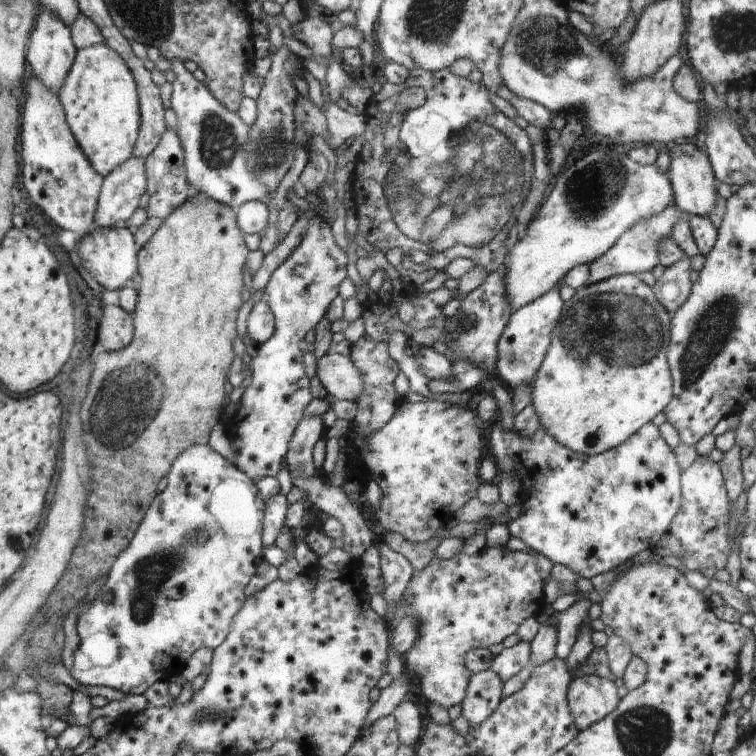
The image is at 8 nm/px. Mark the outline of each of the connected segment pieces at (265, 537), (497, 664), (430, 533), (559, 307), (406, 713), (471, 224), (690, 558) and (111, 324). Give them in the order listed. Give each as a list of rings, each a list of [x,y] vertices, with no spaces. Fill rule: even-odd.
[[[280,493],[265,502],[261,533],[263,549],[275,545],[275,540],[279,539],[289,506],[286,496]]]
[[[520,641],[516,646],[506,648],[494,657],[491,670],[503,683],[508,682],[529,665],[530,653],[529,643]]]
[[[429,399],[416,403],[404,401],[378,432],[370,434],[364,442],[355,442],[364,465],[368,466],[372,479],[382,491],[380,506],[376,508],[374,516],[386,531],[396,532],[414,544],[430,541],[440,531],[448,528],[456,510],[477,497],[482,482],[479,477],[482,438],[474,421],[475,416],[474,410],[466,410],[463,404],[452,405]]]
[[[557,286],[530,304],[512,311],[510,320],[498,340],[495,373],[498,380],[511,391],[518,386],[532,384],[535,380],[535,375],[550,347],[552,332],[563,316],[565,304],[560,297],[560,288]]]
[[[402,700],[391,713],[397,724],[399,742],[416,748],[422,734],[422,716],[410,700]]]
[[[448,67],[440,69],[439,71],[426,71],[423,69],[413,69],[409,72],[408,79],[403,84],[390,84],[390,82],[384,83],[380,91],[369,99],[366,112],[363,117],[365,118],[365,132],[364,143],[358,151],[356,158],[356,168],[353,176],[353,181],[356,184],[360,184],[362,192],[364,192],[364,198],[356,200],[356,232],[360,232],[362,236],[368,241],[368,243],[374,248],[378,248],[380,251],[392,250],[392,248],[401,248],[405,251],[422,251],[431,255],[430,266],[437,271],[444,271],[453,260],[460,257],[470,258],[472,262],[475,262],[479,267],[485,269],[487,273],[498,270],[502,264],[505,264],[508,260],[506,246],[506,239],[512,227],[517,224],[518,214],[520,214],[520,208],[524,206],[525,198],[528,198],[530,180],[534,177],[534,152],[533,144],[529,140],[526,130],[520,128],[514,120],[505,116],[503,112],[500,112],[494,104],[490,101],[489,91],[484,87],[484,84],[480,82],[472,82],[467,78],[455,76],[449,70]],[[419,87],[425,91],[425,104],[418,108],[411,108],[409,112],[404,114],[404,121],[399,131],[399,145],[396,148],[386,148],[383,146],[384,134],[386,126],[388,126],[391,111],[396,102],[396,98],[400,95],[402,90]]]
[[[697,456],[694,464],[685,472],[681,472],[682,504],[676,512],[669,528],[669,534],[680,540],[684,548],[682,556],[683,573],[697,572],[702,575],[704,568],[724,569],[730,556],[731,543],[728,541],[730,500],[728,499],[726,482],[718,462],[708,456]],[[714,520],[716,524],[708,530],[702,530],[702,522]]]
[[[106,306],[97,330],[104,351],[126,349],[134,341],[134,320],[120,306]]]

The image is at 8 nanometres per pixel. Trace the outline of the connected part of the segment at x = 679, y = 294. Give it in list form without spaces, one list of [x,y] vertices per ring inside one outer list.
[[[684,254],[684,258],[672,266],[668,266],[664,270],[664,274],[658,278],[656,286],[658,288],[658,301],[670,316],[673,316],[680,306],[688,300],[691,286],[693,285],[690,280],[692,272],[691,257]]]

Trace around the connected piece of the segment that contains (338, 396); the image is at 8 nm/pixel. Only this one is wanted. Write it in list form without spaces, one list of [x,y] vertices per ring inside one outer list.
[[[326,354],[318,361],[317,378],[334,400],[357,401],[364,390],[362,376],[350,356]]]

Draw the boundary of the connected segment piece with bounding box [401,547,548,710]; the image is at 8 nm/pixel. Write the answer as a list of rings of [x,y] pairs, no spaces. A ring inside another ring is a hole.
[[[506,547],[484,548],[478,555],[459,553],[448,560],[432,560],[424,570],[414,571],[401,600],[407,616],[418,618],[418,640],[406,652],[405,671],[418,678],[424,697],[436,705],[450,710],[461,706],[466,696],[471,673],[465,668],[464,656],[472,648],[488,649],[492,644],[502,643],[516,633],[520,624],[539,616],[548,604],[544,595],[544,581],[540,577],[538,560],[534,552],[510,552]]]

